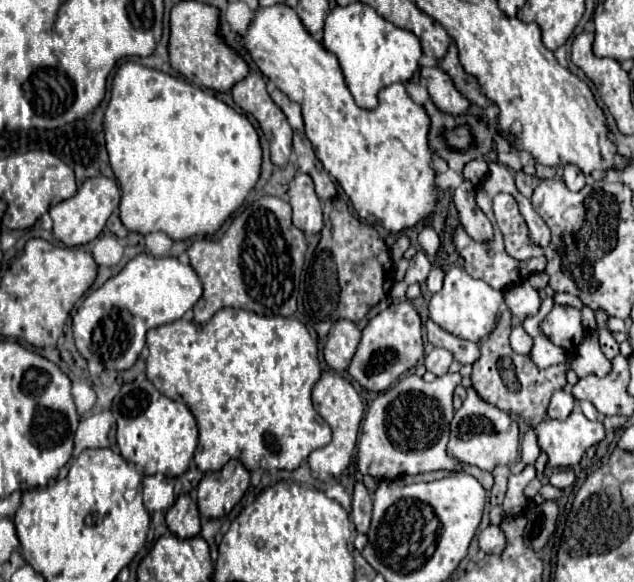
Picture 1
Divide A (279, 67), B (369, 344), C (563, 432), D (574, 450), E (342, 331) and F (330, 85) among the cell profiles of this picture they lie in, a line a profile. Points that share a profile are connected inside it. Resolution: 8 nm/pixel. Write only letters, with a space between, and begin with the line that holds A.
A F
B
C D
E

